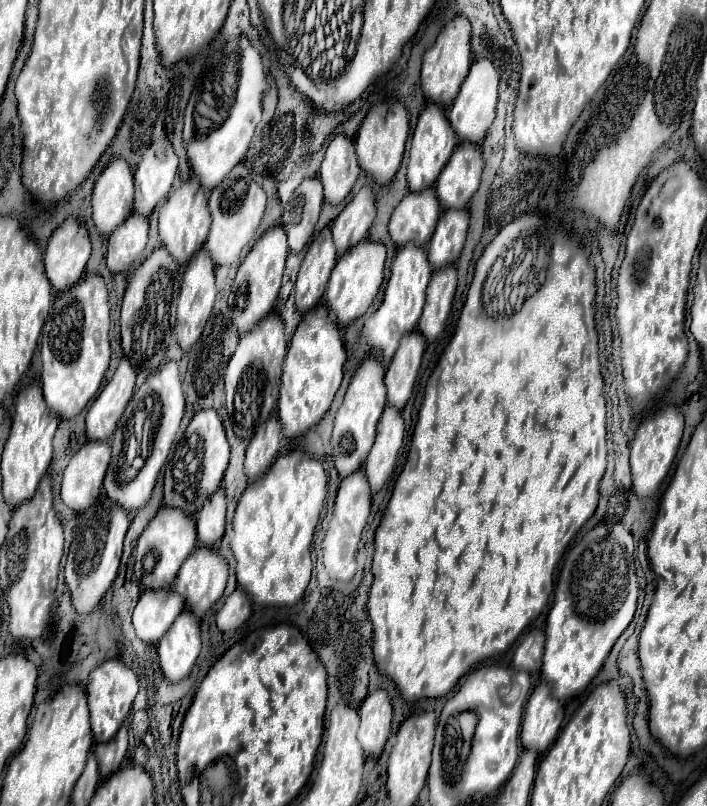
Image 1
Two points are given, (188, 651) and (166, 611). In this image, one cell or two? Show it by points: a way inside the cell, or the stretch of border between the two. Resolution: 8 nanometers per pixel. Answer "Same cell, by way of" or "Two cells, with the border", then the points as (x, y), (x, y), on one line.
Two cells, with the border (156, 645), (161, 640), (161, 637), (164, 636), (164, 634), (168, 632), (168, 630), (172, 627), (172, 624), (176, 621), (176, 618), (186, 608)

